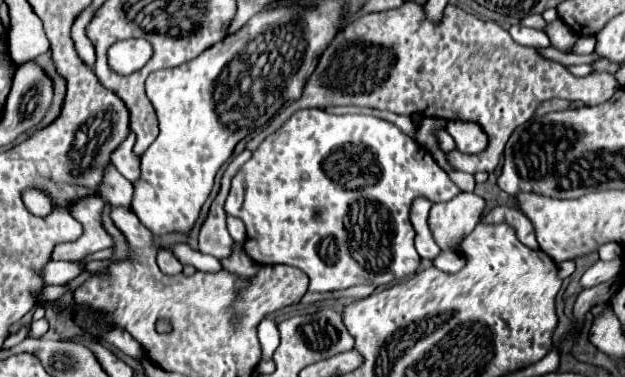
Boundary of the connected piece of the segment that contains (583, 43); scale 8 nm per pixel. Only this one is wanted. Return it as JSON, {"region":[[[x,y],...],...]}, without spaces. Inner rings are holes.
{"region":[[[579,36],[578,44],[574,46],[576,54],[592,54],[595,51],[595,36]]]}

